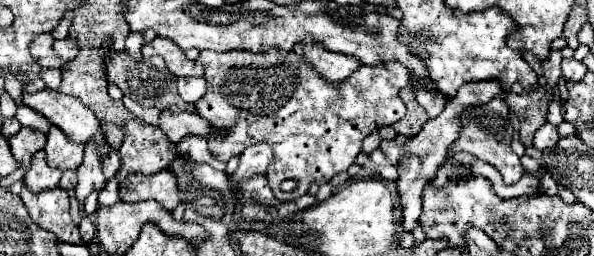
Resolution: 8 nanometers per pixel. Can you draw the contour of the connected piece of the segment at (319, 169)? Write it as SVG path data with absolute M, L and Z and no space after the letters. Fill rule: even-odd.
M271 49L269 53L217 53L217 51L201 51L197 59L205 67L205 81L207 81L207 93L195 103L197 113L207 119L217 129L227 129L227 135L223 137L223 143L209 143L209 151L213 157L221 163L227 163L231 157L239 157L239 153L255 143L267 143L275 151L275 163L269 167L267 181L273 189L273 195L279 201L293 201L307 193L309 185L315 181L319 185L331 181L333 175L347 171L359 151L361 141L373 133L377 127L393 125L395 121L405 117L405 105L399 97L399 91L409 85L409 71L399 63L387 63L387 65L361 65L355 73L345 81L329 83L321 79L307 61L297 55L295 51L289 53L277 53ZM285 179L295 179L297 187L289 193L281 191L281 183Z

